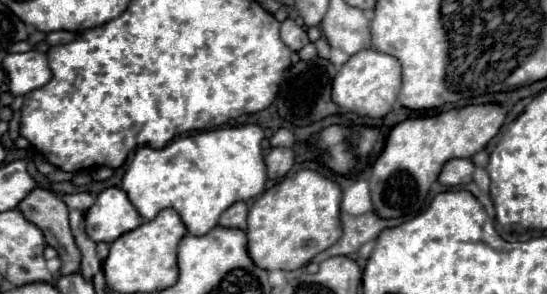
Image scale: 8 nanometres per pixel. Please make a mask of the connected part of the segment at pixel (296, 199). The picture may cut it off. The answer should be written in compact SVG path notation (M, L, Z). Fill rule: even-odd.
M300 169L264 191L248 211L246 235L252 261L266 271L292 271L308 265L316 253L340 239L340 201L340 185L312 169Z

